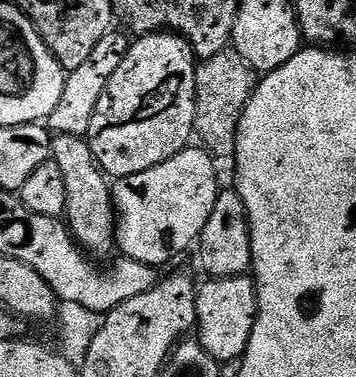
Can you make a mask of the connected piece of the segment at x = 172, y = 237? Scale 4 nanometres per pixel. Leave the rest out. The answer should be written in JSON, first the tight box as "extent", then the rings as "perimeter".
{"extent":[112,148,220,268],"perimeter":[[[187,148],[176,156],[164,160],[164,164],[156,164],[156,168],[148,168],[148,172],[136,172],[136,176],[119,178],[113,183],[112,197],[116,225],[114,236],[121,257],[140,260],[140,264],[148,264],[162,268],[165,262],[173,260],[177,254],[193,247],[198,240],[198,233],[208,224],[208,216],[218,199],[220,183],[215,159],[205,149]]]}

